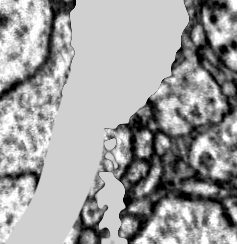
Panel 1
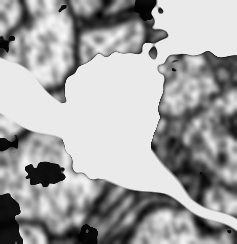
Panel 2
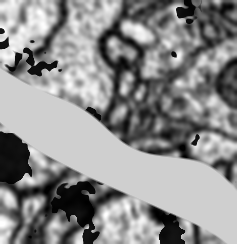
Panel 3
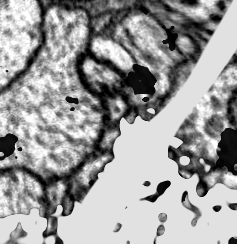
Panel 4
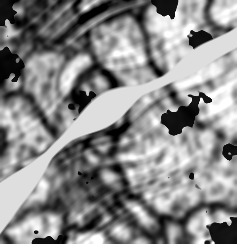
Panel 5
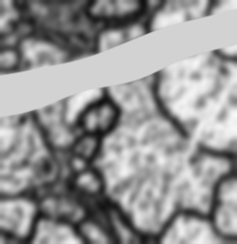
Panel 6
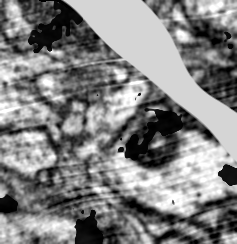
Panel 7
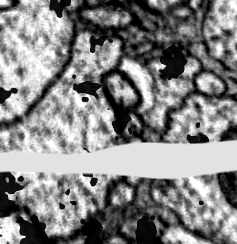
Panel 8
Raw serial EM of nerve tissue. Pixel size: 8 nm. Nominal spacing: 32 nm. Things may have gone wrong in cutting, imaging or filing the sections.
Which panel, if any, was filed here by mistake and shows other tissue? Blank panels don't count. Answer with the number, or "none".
7

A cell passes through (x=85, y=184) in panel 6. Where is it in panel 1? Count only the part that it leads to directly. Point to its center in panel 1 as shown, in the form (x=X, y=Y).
(x=137, y=170)

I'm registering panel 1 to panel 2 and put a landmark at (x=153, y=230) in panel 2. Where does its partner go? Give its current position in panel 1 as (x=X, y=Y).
(x=171, y=224)

